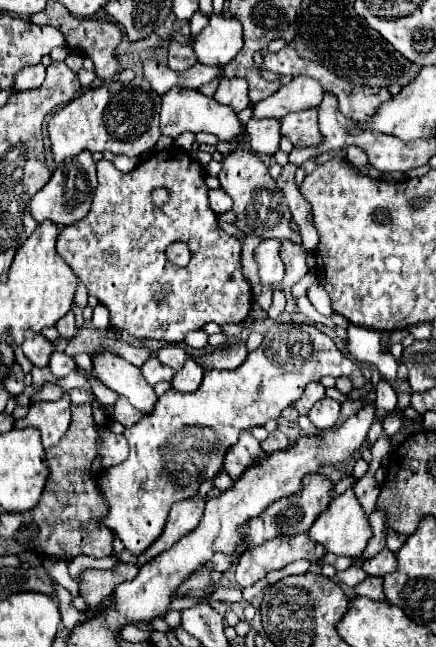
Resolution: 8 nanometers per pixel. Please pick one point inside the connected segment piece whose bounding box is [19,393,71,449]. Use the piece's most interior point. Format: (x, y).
(52, 418)

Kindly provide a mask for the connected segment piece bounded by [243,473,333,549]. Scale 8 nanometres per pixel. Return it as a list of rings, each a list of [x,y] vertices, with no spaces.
[[[319,473],[307,475],[303,479],[303,489],[299,493],[283,497],[283,499],[277,499],[261,515],[257,515],[255,519],[251,519],[251,523],[247,523],[247,527],[243,527],[243,535],[247,535],[247,549],[257,547],[257,545],[261,545],[261,543],[265,543],[269,539],[279,537],[279,535],[297,535],[297,533],[309,531],[311,523],[331,503],[331,489],[333,489],[333,481],[329,481],[327,477],[323,477]]]

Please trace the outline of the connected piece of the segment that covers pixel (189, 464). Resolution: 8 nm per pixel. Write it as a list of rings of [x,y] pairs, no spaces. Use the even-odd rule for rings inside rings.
[[[275,323],[265,333],[263,343],[253,353],[249,353],[237,369],[207,371],[199,391],[193,393],[177,393],[175,389],[169,389],[163,397],[159,397],[155,409],[149,415],[123,431],[131,449],[129,459],[121,465],[109,467],[103,471],[103,475],[99,475],[99,491],[103,491],[103,497],[109,505],[109,515],[101,519],[101,523],[121,539],[127,551],[141,555],[163,533],[171,505],[193,497],[201,485],[201,475],[213,479],[221,473],[223,455],[237,443],[241,431],[265,425],[269,419],[277,419],[285,407],[293,405],[301,397],[307,383],[319,381],[325,375],[349,375],[355,389],[365,385],[365,377],[361,375],[359,365],[343,355],[329,335],[321,333],[313,325]]]

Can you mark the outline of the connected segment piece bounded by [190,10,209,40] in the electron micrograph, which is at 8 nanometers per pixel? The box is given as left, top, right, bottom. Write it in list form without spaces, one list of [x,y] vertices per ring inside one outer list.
[[[199,10],[194,13],[193,17],[190,19],[192,40],[194,40],[194,38],[207,25],[208,22],[209,19],[205,17]]]

